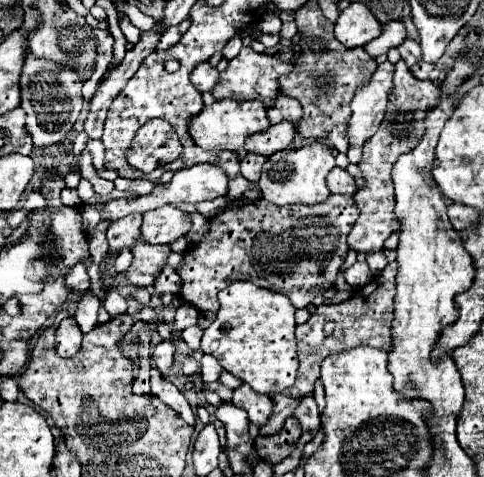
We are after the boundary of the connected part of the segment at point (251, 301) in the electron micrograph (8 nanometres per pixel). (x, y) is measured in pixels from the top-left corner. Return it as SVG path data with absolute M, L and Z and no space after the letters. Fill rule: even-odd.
M232 282L226 290L218 294L220 310L216 314L216 320L210 324L208 330L204 330L202 336L202 352L214 356L224 370L240 378L242 382L250 384L256 392L274 396L294 384L296 370L298 370L298 358L296 358L296 338L294 338L294 304L288 300L288 296L280 292L272 292L266 288L258 288L252 282Z

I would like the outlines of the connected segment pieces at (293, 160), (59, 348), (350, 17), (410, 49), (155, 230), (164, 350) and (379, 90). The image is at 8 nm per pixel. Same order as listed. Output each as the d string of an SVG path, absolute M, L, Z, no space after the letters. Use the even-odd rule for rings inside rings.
M312 142L298 150L280 150L272 154L262 168L262 178L258 182L262 196L274 204L314 204L330 196L326 188L326 176L334 168L334 154L326 142Z
M64 318L56 330L56 352L64 358L74 356L80 350L82 332L72 318Z
M352 2L346 10L342 10L340 18L334 26L334 36L346 48L358 48L368 44L370 40L382 34L382 24L378 18L358 2Z
M406 38L404 44L398 46L398 52L400 52L400 56L402 56L402 60L406 62L408 68L414 66L414 64L420 60L420 56L422 56L422 52L420 52L420 44L418 44L416 40L410 40L410 38Z
M162 206L144 214L140 238L150 244L170 244L190 230L190 218L176 206Z
M174 336L170 340L162 340L154 352L152 352L152 364L160 370L166 372L172 366L172 358L174 358Z
M378 66L370 82L356 90L356 96L350 104L352 118L348 124L348 136L350 136L348 158L352 164L360 162L364 142L378 132L378 126L388 106L392 74L394 66Z

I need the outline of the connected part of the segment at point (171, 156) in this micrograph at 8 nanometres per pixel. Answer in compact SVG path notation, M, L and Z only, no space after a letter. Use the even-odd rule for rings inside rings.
M163 119L149 120L136 133L128 150L128 164L142 170L152 172L158 166L170 164L182 154L182 144L174 128Z

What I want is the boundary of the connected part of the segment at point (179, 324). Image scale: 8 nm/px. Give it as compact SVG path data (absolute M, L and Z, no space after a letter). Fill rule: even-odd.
M182 304L182 306L176 310L174 328L182 330L182 328L188 328L188 326L194 326L196 322L198 322L198 310L192 310L192 306Z

